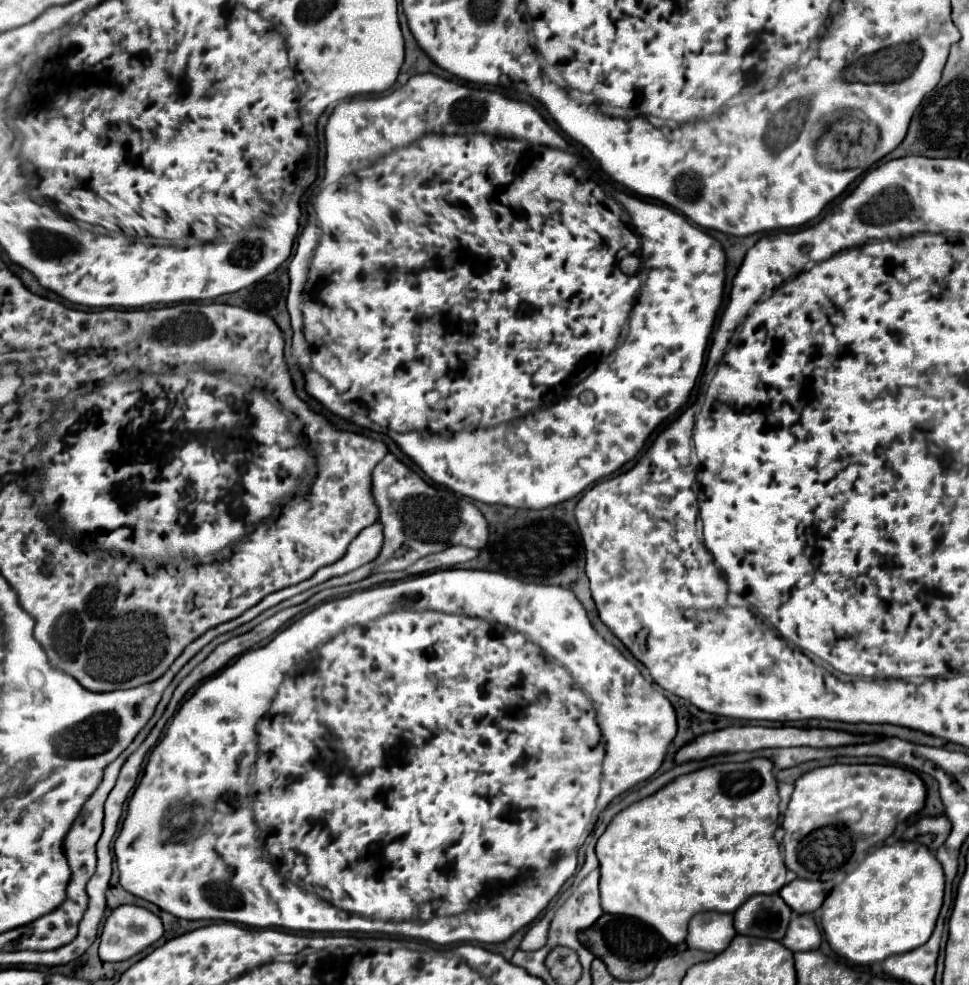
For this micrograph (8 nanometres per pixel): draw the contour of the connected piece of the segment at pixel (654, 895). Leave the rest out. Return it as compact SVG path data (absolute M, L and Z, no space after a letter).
M754 758L742 764L714 764L690 774L684 774L680 778L676 778L674 782L666 784L664 788L660 788L656 794L634 802L632 806L628 806L624 812L616 814L616 820L612 820L606 828L606 832L600 836L598 844L596 844L596 854L600 860L600 900L602 900L602 910L606 914L620 914L620 916L628 916L634 918L638 922L648 924L650 928L654 928L666 942L670 944L680 944L686 940L686 928L688 922L694 914L698 912L706 912L706 910L716 910L716 912L736 912L740 908L740 904L744 904L750 896L756 894L772 894L778 892L782 886L786 884L787 868L784 858L780 854L780 846L774 840L774 830L778 828L778 804L780 804L780 796L778 796L778 782L772 776L772 764L770 760L764 758Z

